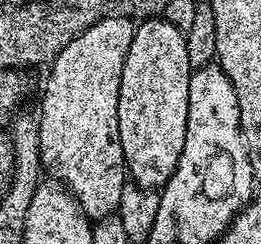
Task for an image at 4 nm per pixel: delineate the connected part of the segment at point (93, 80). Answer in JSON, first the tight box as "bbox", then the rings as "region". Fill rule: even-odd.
{"bbox":[37,17,136,221],"region":[[[104,17],[84,33],[80,33],[49,64],[50,76],[42,91],[42,115],[37,116],[40,133],[42,170],[51,180],[57,181],[74,196],[87,219],[97,221],[115,214],[120,205],[120,193],[128,182],[124,149],[120,145],[118,128],[118,102],[120,77],[124,61],[132,45],[136,23],[124,17]]]}

